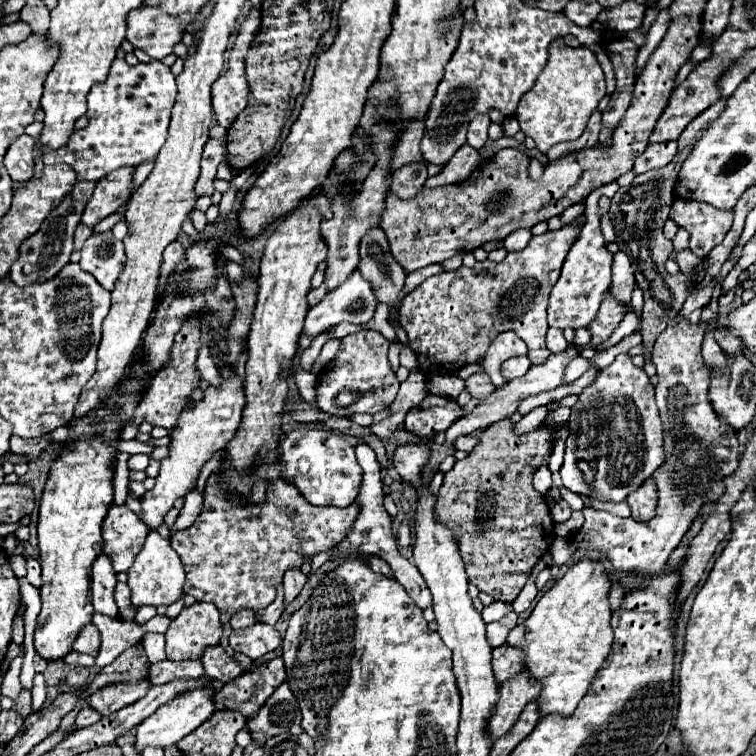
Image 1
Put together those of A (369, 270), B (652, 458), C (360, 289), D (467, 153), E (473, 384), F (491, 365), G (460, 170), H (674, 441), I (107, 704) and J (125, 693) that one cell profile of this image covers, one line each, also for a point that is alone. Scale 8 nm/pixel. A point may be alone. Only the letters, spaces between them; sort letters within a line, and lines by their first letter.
A
B
C
D G
E
F
H
I J

